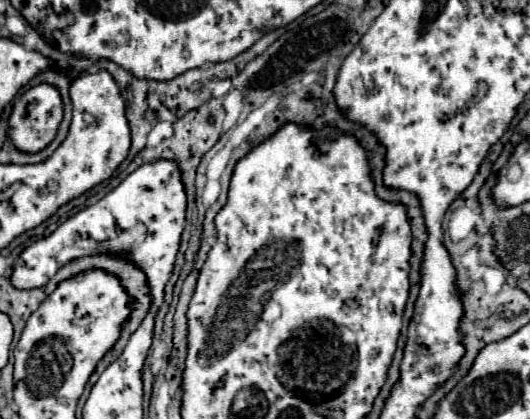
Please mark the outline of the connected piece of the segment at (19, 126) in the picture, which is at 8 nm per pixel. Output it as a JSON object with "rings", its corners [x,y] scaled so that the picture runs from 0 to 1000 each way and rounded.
{"rings":[[[75,200],[64,205],[60,215],[49,215],[23,258],[19,286],[15,286],[15,329],[30,348],[30,358],[49,363],[49,368],[68,368],[83,358],[106,325],[106,310],[119,284],[119,246],[113,224],[102,205],[94,200]]]}

